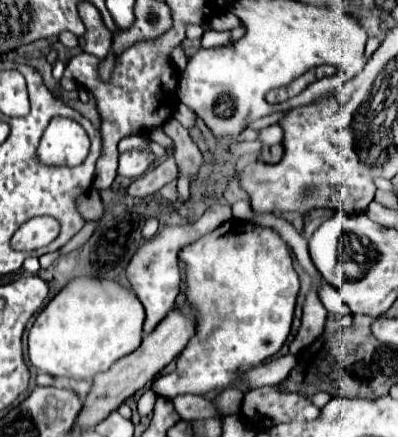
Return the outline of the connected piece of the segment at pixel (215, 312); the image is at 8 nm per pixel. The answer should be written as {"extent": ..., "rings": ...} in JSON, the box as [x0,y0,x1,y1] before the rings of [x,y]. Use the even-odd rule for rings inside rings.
{"extent":[153,220,299,398],"rings":[[[227,220],[219,226],[221,232],[209,232],[197,242],[181,248],[179,260],[185,264],[185,296],[187,304],[195,308],[197,332],[177,358],[177,370],[153,380],[153,390],[161,398],[173,398],[179,394],[204,395],[211,390],[223,390],[233,384],[235,376],[230,372],[243,366],[257,366],[273,356],[291,332],[295,298],[299,292],[299,278],[293,270],[293,260],[285,240],[279,232],[263,228],[245,220]]]}

